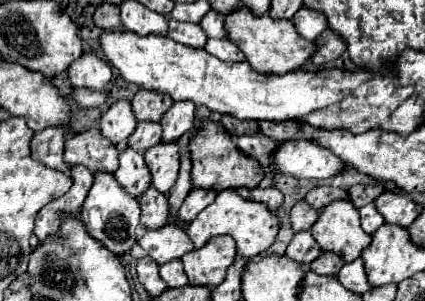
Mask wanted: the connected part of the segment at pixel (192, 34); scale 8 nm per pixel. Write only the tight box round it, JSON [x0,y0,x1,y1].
[169,21,207,47]

